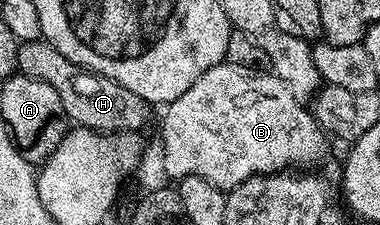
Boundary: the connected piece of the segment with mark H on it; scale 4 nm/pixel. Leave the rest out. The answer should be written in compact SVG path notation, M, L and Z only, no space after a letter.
M43 38L21 43L16 66L19 74L46 81L46 85L50 85L54 93L58 93L58 101L62 101L62 109L69 120L73 124L89 127L92 131L143 132L148 118L152 115L153 108L145 99L138 97L138 93L130 93L126 85L118 85L118 81L62 57L62 53L58 53L58 49L54 49L54 45L50 45Z

